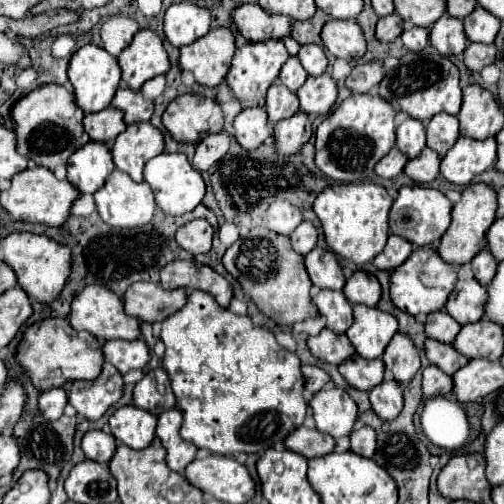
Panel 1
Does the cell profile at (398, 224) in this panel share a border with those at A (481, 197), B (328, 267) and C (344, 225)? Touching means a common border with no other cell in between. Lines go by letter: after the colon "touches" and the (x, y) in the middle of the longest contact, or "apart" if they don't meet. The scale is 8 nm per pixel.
A: touches (448, 226)
B: apart
C: touches (388, 216)

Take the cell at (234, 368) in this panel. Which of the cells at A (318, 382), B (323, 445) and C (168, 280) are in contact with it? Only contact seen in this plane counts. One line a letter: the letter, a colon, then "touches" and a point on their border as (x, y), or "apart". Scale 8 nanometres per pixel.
A: touches (303, 376)
B: touches (293, 430)
C: touches (210, 297)

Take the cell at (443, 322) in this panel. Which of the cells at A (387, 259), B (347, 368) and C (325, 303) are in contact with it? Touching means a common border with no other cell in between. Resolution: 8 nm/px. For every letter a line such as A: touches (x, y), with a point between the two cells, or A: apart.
A: apart
B: apart
C: apart

